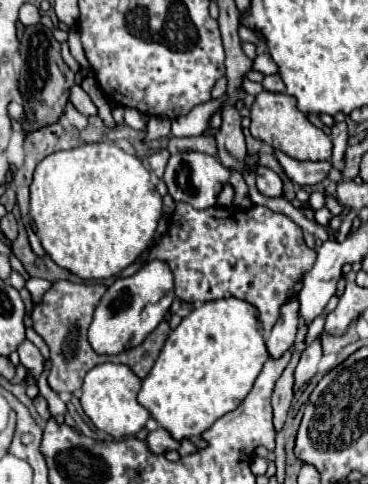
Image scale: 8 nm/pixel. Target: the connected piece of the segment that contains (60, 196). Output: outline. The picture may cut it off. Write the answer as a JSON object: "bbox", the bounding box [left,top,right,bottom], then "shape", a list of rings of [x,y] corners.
{"bbox":[31,142,163,280],"shape":[[[113,142],[77,146],[73,150],[49,154],[35,170],[31,184],[31,216],[37,226],[41,246],[55,264],[87,280],[117,276],[131,266],[153,242],[163,214],[161,194],[151,182],[149,170],[137,156],[127,154]]]}

